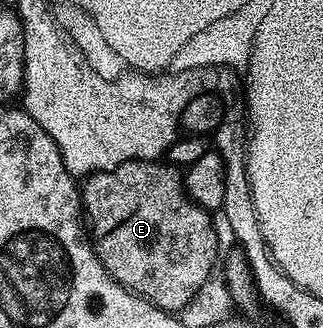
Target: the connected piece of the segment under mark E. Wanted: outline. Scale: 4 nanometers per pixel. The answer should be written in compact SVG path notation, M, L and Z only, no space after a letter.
M155 160L152 162L125 162L111 170L96 170L93 174L85 175L83 184L80 186L80 210L84 215L85 225L88 227L88 241L94 247L94 254L100 260L100 264L111 278L115 278L120 286L132 294L137 294L140 298L146 298L153 306L159 306L160 309L167 312L181 312L186 305L196 296L197 290L210 279L215 273L214 261L220 258L220 251L217 246L217 238L213 232L211 215L201 207L195 205L183 186L183 175L174 171L172 167L165 166L165 161Z

